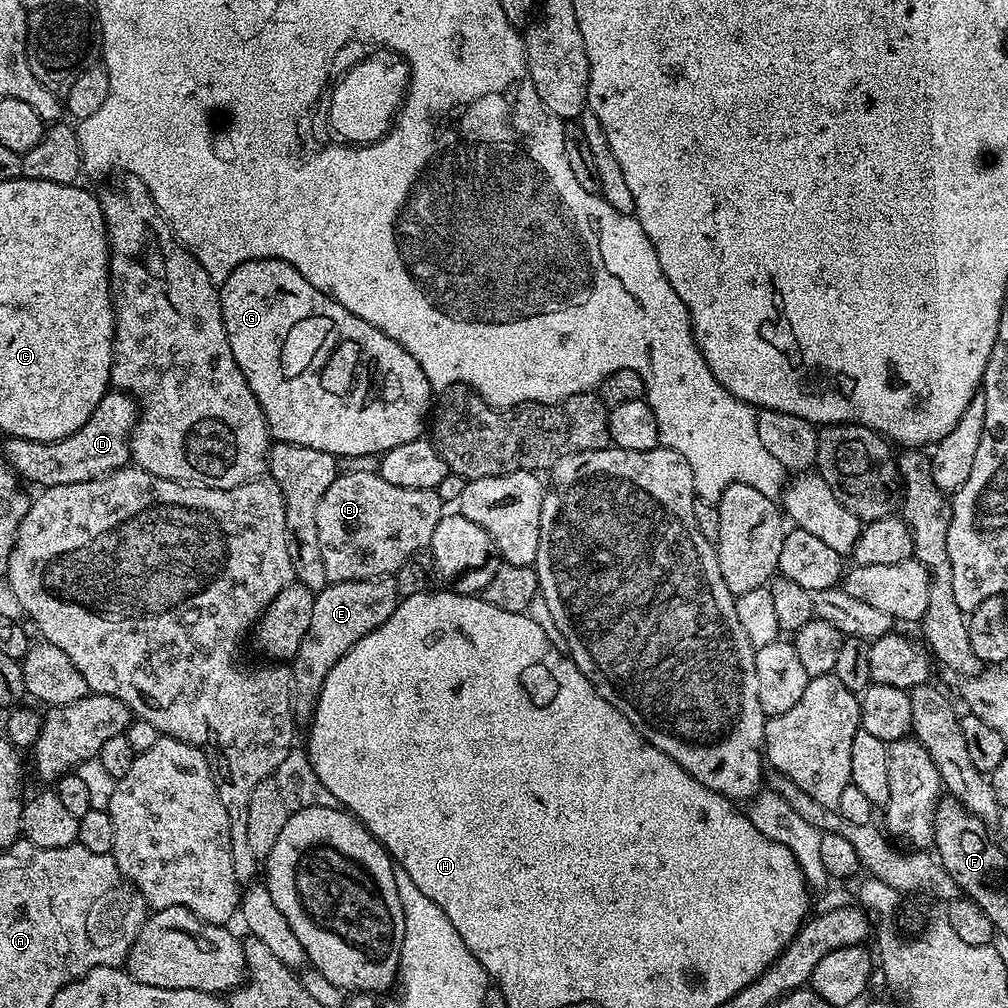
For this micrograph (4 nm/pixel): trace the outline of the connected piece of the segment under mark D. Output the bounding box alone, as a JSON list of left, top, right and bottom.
[2,390,138,489]

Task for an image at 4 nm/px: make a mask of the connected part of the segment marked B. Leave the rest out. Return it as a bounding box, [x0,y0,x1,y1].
[318,471,446,584]

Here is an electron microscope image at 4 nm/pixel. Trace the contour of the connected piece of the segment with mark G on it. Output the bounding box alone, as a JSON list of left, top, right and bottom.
[220,260,434,458]

